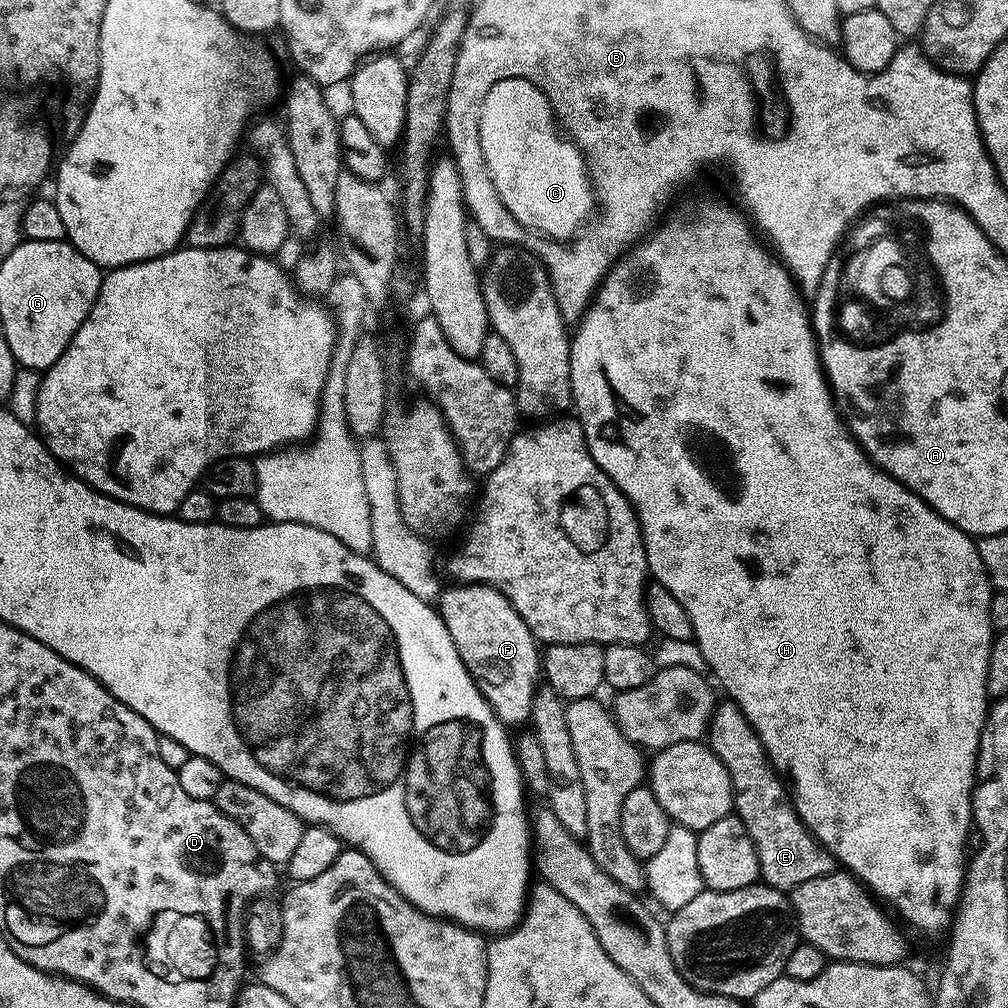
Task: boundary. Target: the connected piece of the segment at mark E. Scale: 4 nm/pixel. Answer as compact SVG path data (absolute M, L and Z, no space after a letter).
M721 699L712 711L706 743L714 750L714 754L718 754L722 766L726 766L730 774L734 812L744 823L754 842L760 880L772 888L777 888L779 892L788 894L793 888L802 886L802 882L810 882L810 878L822 878L834 871L832 856L800 821L800 815L796 813L793 797L785 781L768 761L758 734L732 700Z

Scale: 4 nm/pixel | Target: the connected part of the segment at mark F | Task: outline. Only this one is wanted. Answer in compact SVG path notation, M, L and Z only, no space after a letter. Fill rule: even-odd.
M453 583L451 587L445 587L441 591L438 611L446 630L450 630L450 638L466 670L472 675L472 681L476 683L478 690L484 695L486 702L492 707L501 724L505 726L527 725L532 714L536 689L542 680L542 652L538 647L536 637L532 635L532 631L528 629L526 622L518 614L518 610L514 610L511 602L498 589L481 583Z

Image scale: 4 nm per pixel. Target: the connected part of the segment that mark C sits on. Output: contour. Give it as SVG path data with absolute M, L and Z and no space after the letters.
M511 76L490 86L480 111L480 145L488 173L494 182L494 190L498 190L498 198L502 198L506 210L514 214L523 228L549 240L568 242L593 215L594 189L592 181L588 179L584 154L562 131L546 94L530 81L521 76Z

